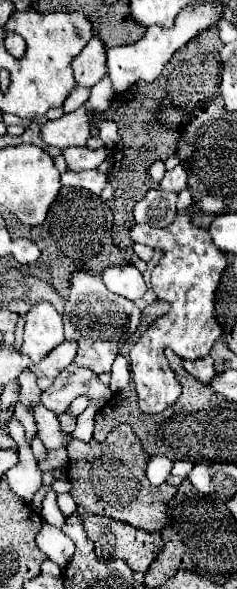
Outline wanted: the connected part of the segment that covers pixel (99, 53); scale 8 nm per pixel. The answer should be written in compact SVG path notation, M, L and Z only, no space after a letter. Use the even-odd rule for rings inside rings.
M92 38L74 58L72 72L76 86L92 88L106 74L106 48L100 38Z

